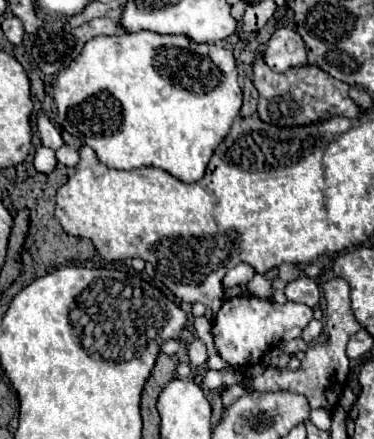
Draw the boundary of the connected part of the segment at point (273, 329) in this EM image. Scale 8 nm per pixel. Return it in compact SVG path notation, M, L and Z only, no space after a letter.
M237 296L223 302L217 318L213 322L213 338L219 356L233 366L257 364L265 350L275 348L279 342L293 340L301 336L303 326L313 318L311 308L295 302L275 304L267 298L257 296Z

